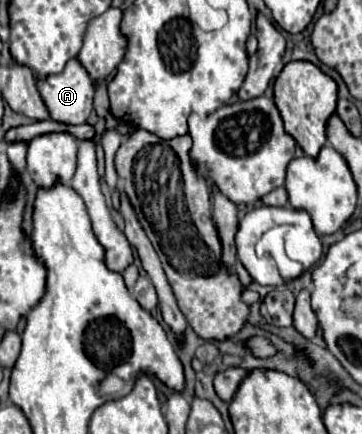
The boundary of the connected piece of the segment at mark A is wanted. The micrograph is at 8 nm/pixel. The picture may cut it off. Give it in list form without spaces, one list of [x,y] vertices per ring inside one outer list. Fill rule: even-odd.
[[[77,57],[67,61],[61,73],[37,79],[37,89],[53,121],[69,125],[87,121],[93,107],[95,85]]]

